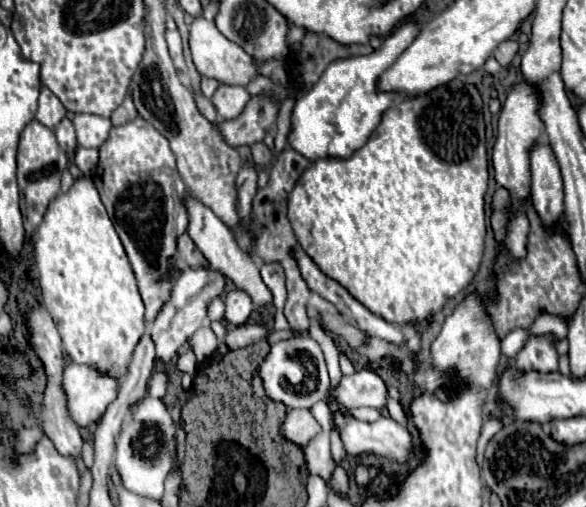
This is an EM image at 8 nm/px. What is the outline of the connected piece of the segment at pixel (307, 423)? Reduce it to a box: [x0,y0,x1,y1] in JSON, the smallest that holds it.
[281,410,319,448]

